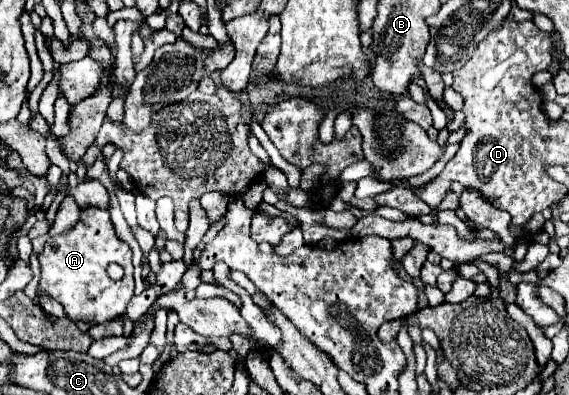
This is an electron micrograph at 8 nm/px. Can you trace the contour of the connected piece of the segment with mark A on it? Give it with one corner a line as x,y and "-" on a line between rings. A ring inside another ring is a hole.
94,208
82,210
78,224
70,232
50,238
38,260
42,266
38,292
46,292
56,298
62,304
66,318
74,322
102,324
106,320
124,316
126,306
134,296
132,250
116,236
110,212
-
112,262
118,262
124,268
122,280
112,280
106,274
106,268

